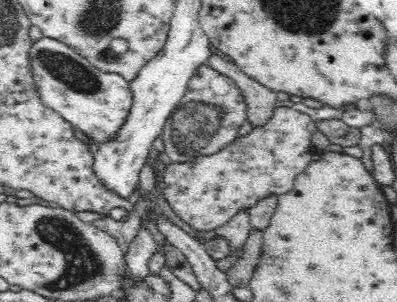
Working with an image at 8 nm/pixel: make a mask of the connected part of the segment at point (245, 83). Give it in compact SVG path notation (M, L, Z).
M212 53L204 63L234 81L243 100L246 100L246 113L248 113L249 122L253 122L253 124L265 123L271 117L271 111L274 110L274 106L278 102L276 92L244 74L238 66L230 60L224 59L220 54Z

